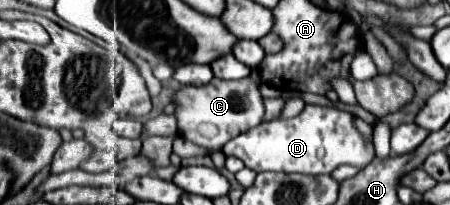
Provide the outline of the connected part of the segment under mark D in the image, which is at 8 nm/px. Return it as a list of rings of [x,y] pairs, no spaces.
[[[307,104],[295,118],[261,122],[259,126],[239,134],[223,146],[225,156],[235,156],[255,172],[299,172],[299,174],[331,174],[341,164],[365,168],[375,158],[373,142],[363,138],[349,112]]]

